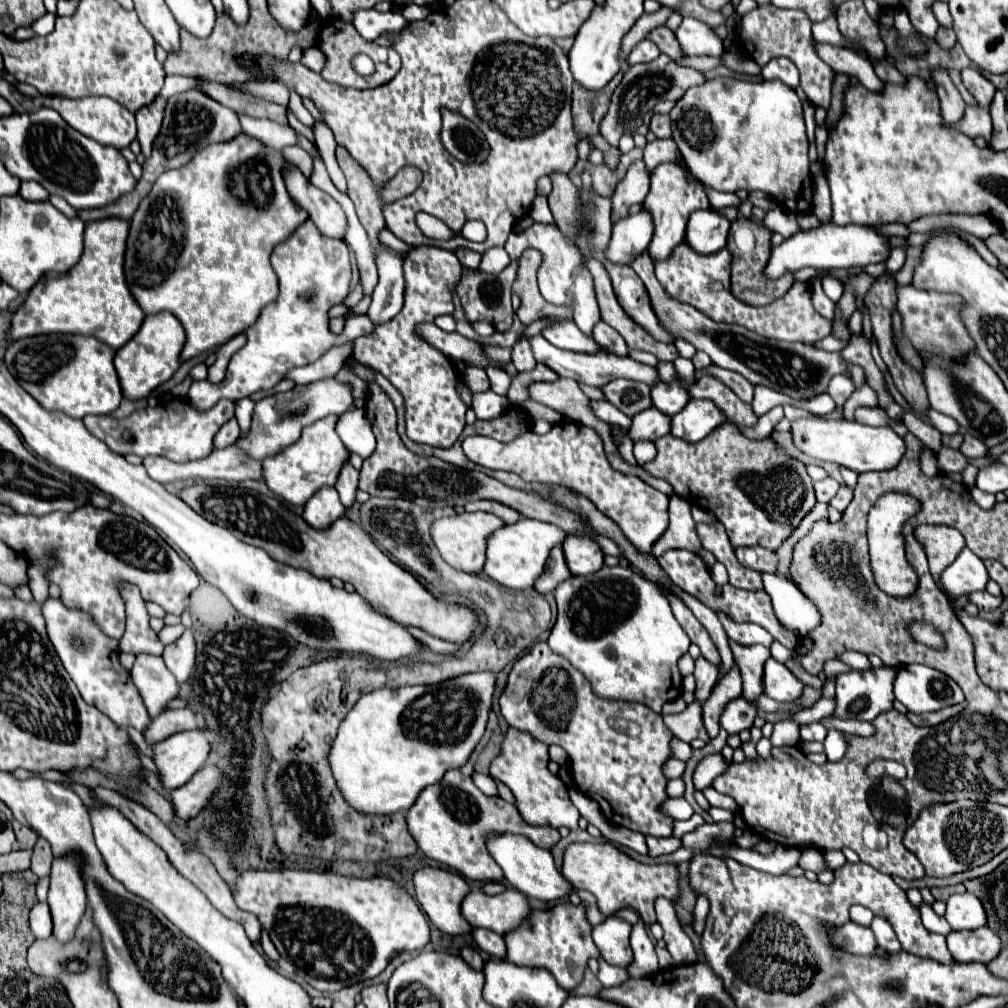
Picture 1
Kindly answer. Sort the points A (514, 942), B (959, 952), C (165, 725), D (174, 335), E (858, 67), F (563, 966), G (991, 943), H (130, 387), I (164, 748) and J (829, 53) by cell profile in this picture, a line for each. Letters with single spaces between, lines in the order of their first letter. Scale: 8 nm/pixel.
A F
B G
C
D H
E J
I

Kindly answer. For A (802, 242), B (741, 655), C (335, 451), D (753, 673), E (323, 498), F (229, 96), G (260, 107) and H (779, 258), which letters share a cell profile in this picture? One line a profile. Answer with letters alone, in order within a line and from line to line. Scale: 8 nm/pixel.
A H
B D
C
E
F G

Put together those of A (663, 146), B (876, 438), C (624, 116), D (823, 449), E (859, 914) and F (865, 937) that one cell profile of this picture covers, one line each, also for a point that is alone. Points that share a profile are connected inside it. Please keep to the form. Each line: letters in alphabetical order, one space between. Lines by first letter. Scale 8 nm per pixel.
A
B D
C
E
F

